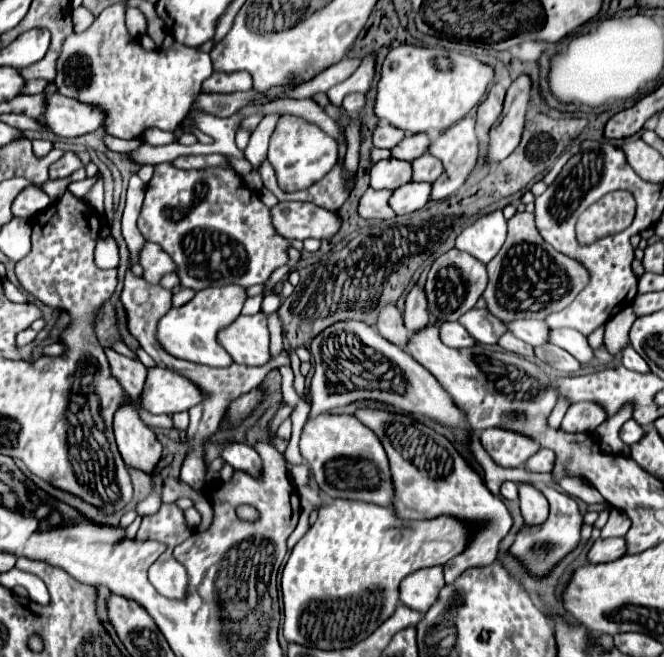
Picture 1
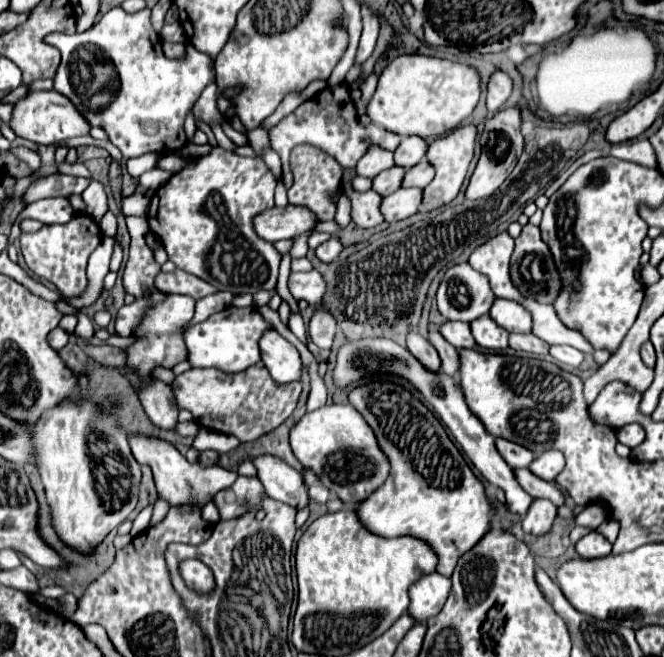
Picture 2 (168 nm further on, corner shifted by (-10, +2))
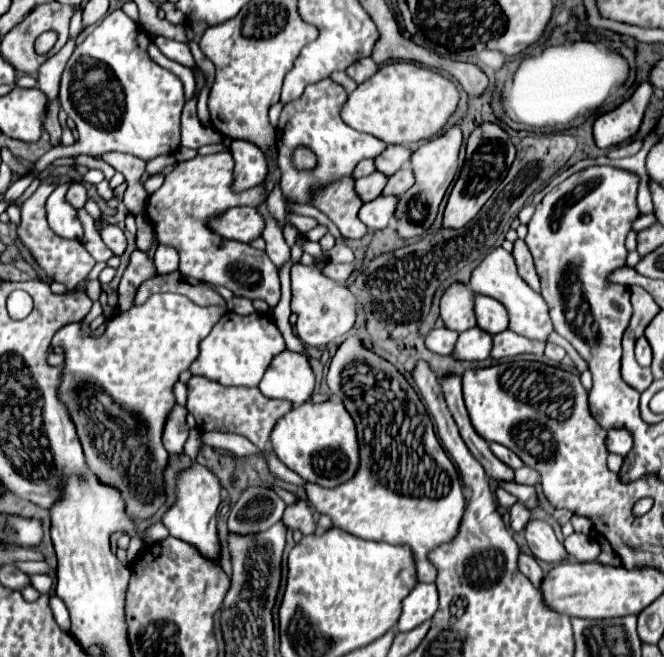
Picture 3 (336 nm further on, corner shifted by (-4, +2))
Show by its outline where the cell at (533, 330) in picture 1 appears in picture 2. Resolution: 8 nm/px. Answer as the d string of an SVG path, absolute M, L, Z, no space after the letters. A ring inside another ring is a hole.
M496 299L490 309L490 317L508 333L530 333L530 313L526 313L526 309L516 301Z

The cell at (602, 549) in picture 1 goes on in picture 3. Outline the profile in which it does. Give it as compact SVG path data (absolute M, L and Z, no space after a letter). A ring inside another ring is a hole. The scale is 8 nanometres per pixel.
M572 533L570 537L566 537L564 549L576 561L596 561L600 555L598 541L584 533Z

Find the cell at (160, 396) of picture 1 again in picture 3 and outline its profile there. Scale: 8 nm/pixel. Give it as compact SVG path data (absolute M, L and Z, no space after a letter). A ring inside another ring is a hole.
M198 375L190 377L186 387L188 387L186 411L194 415L200 431L238 433L248 441L252 441L258 449L264 449L268 445L276 421L292 409L290 401L262 397L258 387L224 387L216 381L208 381L206 377Z

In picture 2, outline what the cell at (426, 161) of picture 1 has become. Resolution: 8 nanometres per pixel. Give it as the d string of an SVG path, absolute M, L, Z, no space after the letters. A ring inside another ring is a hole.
M422 159L418 165L410 167L402 179L402 187L420 187L424 189L434 179L434 169L430 169L428 161Z

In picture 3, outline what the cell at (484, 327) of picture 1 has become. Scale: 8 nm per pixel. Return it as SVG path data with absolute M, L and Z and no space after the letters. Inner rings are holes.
M478 325L460 333L454 349L458 359L468 359L468 361L486 359L490 357L490 351L492 351L492 335L484 333Z

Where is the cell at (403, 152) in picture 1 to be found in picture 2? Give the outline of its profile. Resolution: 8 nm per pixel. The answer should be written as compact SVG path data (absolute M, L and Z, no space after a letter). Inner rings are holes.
M406 137L394 151L394 163L404 169L410 169L424 159L426 149L428 149L428 143L422 137Z

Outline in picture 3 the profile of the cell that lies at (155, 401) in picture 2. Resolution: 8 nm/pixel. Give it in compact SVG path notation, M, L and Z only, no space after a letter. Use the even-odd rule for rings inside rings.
M176 403L172 407L172 413L168 413L168 421L164 421L164 447L168 449L168 453L182 453L186 439L188 439L186 409Z

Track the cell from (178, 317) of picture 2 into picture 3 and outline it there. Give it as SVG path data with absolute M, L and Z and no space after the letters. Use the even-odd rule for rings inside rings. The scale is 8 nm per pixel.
M160 293L152 295L144 305L130 307L128 311L114 317L100 337L84 335L78 323L62 327L52 337L52 345L60 345L66 353L60 399L70 409L72 421L84 447L86 463L104 483L120 489L130 517L150 519L154 513L162 511L168 505L164 501L160 477L168 461L168 451L164 449L160 437L164 419L176 401L172 395L172 385L178 381L178 375L186 371L198 357L198 343L210 333L210 329L216 325L216 321L220 321L224 313L226 307L198 307L184 295Z

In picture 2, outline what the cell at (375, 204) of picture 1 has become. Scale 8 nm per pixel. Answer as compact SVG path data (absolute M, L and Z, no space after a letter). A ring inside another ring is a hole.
M346 189L346 197L352 203L352 221L362 227L362 229L370 229L382 223L382 213L378 213L378 205L382 201L382 197L378 197L378 193L374 191L364 191L358 193L354 189Z

